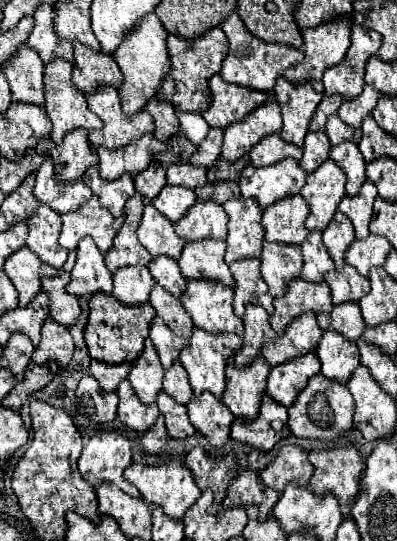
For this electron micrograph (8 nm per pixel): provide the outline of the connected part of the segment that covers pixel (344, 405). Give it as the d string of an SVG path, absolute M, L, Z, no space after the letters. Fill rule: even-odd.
M322 374L314 376L308 382L308 386L300 392L296 402L288 408L288 414L288 426L296 438L334 442L338 436L354 428L354 402L348 388L340 386L338 382L328 382L328 378L324 378Z

